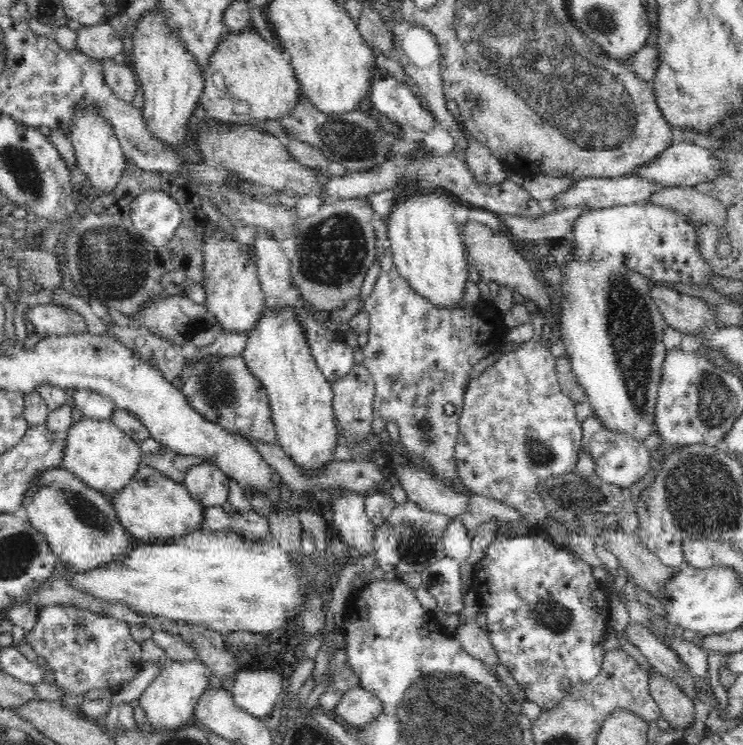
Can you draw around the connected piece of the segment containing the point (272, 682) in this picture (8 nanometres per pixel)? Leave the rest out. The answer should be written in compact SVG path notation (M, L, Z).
M276 668L240 669L234 677L235 681L229 688L234 702L247 714L258 717L258 719L270 714L283 694L284 679Z

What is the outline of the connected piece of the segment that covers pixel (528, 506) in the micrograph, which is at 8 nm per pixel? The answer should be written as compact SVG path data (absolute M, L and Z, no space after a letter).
M531 339L515 352L469 380L463 396L463 411L459 418L458 444L455 444L455 462L459 478L474 494L502 501L526 516L530 527L539 526L548 517L549 510L542 500L542 484L571 473L582 452L582 427L574 415L574 404L562 392L557 377L557 359L541 341Z

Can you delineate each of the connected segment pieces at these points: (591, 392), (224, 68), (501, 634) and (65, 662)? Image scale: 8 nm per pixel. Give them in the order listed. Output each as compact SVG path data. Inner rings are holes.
M576 248L574 262L568 263L566 280L564 280L564 302L562 302L561 339L568 346L567 355L571 368L580 378L585 394L591 403L599 422L611 430L642 441L654 430L655 407L658 384L661 382L661 371L667 355L662 343L666 330L666 321L658 311L653 296L648 294L648 282L638 271L622 264L622 259L612 259L608 264L594 260L592 254L586 256L582 248Z
M227 31L222 36L218 47L208 58L208 66L204 69L204 94L200 103L208 110L210 118L232 124L256 124L256 120L276 120L288 115L301 96L299 81L292 65L282 49L266 43L258 32ZM218 74L222 76L224 88L216 84Z
M532 536L532 538L495 538L487 546L483 553L484 558L474 566L473 582L471 589L476 592L479 597L481 612L486 615L486 632L489 635L490 641L493 643L498 663L510 671L512 678L519 684L519 687L526 695L525 701L532 702L544 712L550 712L550 709L558 708L567 696L570 696L570 691L574 687L582 687L594 677L599 675L600 669L603 665L604 649L602 646L603 636L608 628L609 617L611 615L611 603L606 598L607 592L604 584L600 584L594 576L592 576L592 568L582 562L580 558L572 558L572 554L568 550L560 550L556 546L550 544L550 538L542 538L542 536Z
M58 605L40 609L36 620L36 625L25 634L26 645L48 662L64 696L84 696L90 690L118 692L141 670L141 644L130 636L129 625L123 620L76 606Z

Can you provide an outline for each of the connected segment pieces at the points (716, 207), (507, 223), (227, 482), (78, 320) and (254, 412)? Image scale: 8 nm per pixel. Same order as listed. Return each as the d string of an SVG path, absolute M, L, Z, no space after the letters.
M658 187L657 192L648 196L646 203L673 208L694 225L712 223L722 228L726 223L726 208L722 203L693 187Z
M570 207L569 209L558 209L546 213L540 220L527 220L518 216L500 215L499 221L508 229L510 238L522 239L536 242L548 240L554 242L567 235L571 230L576 218L583 214L580 207Z
M204 462L187 470L184 485L204 507L221 507L233 491L231 480L216 466Z
M52 302L47 305L38 304L33 307L27 307L23 312L24 324L26 321L30 322L30 324L34 326L33 340L54 335L77 335L87 332L86 322L84 322L84 319L82 319L82 316L80 316L79 313L77 313L76 311L66 311L66 309L62 309L58 307L58 305L54 305L52 304Z
M197 353L190 360L185 358L185 366L179 377L182 381L180 391L186 395L186 401L206 420L244 438L258 439L266 444L278 442L266 389L247 368L243 355Z

